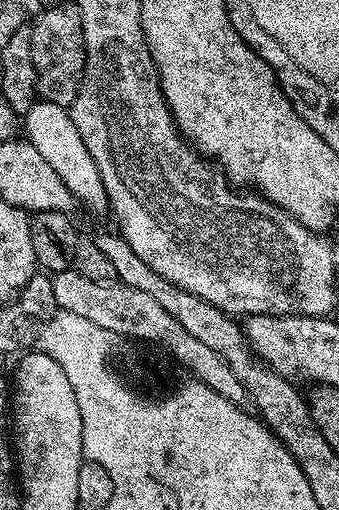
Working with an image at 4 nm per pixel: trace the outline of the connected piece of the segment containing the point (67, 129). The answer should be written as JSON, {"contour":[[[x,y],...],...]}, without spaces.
{"contour":[[[36,100],[23,117],[23,129],[28,142],[32,143],[37,153],[53,166],[57,177],[64,181],[66,188],[80,204],[85,203],[93,209],[103,209],[106,206],[107,195],[104,193],[104,185],[96,162],[90,156],[81,139],[81,133],[78,133],[66,108],[47,100]]]}

